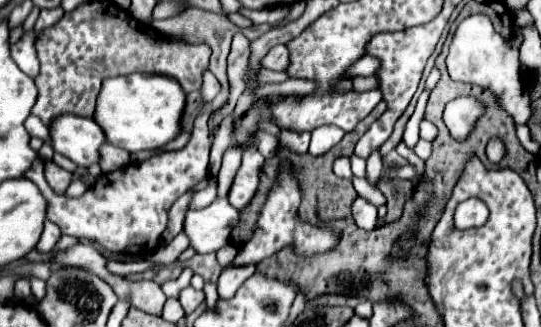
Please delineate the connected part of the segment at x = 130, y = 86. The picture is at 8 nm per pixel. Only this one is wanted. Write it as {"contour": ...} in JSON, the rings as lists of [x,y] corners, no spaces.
{"contour":[[[131,73],[103,81],[95,109],[95,121],[107,135],[107,143],[129,153],[143,149],[161,149],[181,133],[181,119],[185,111],[183,87],[173,77]]]}

